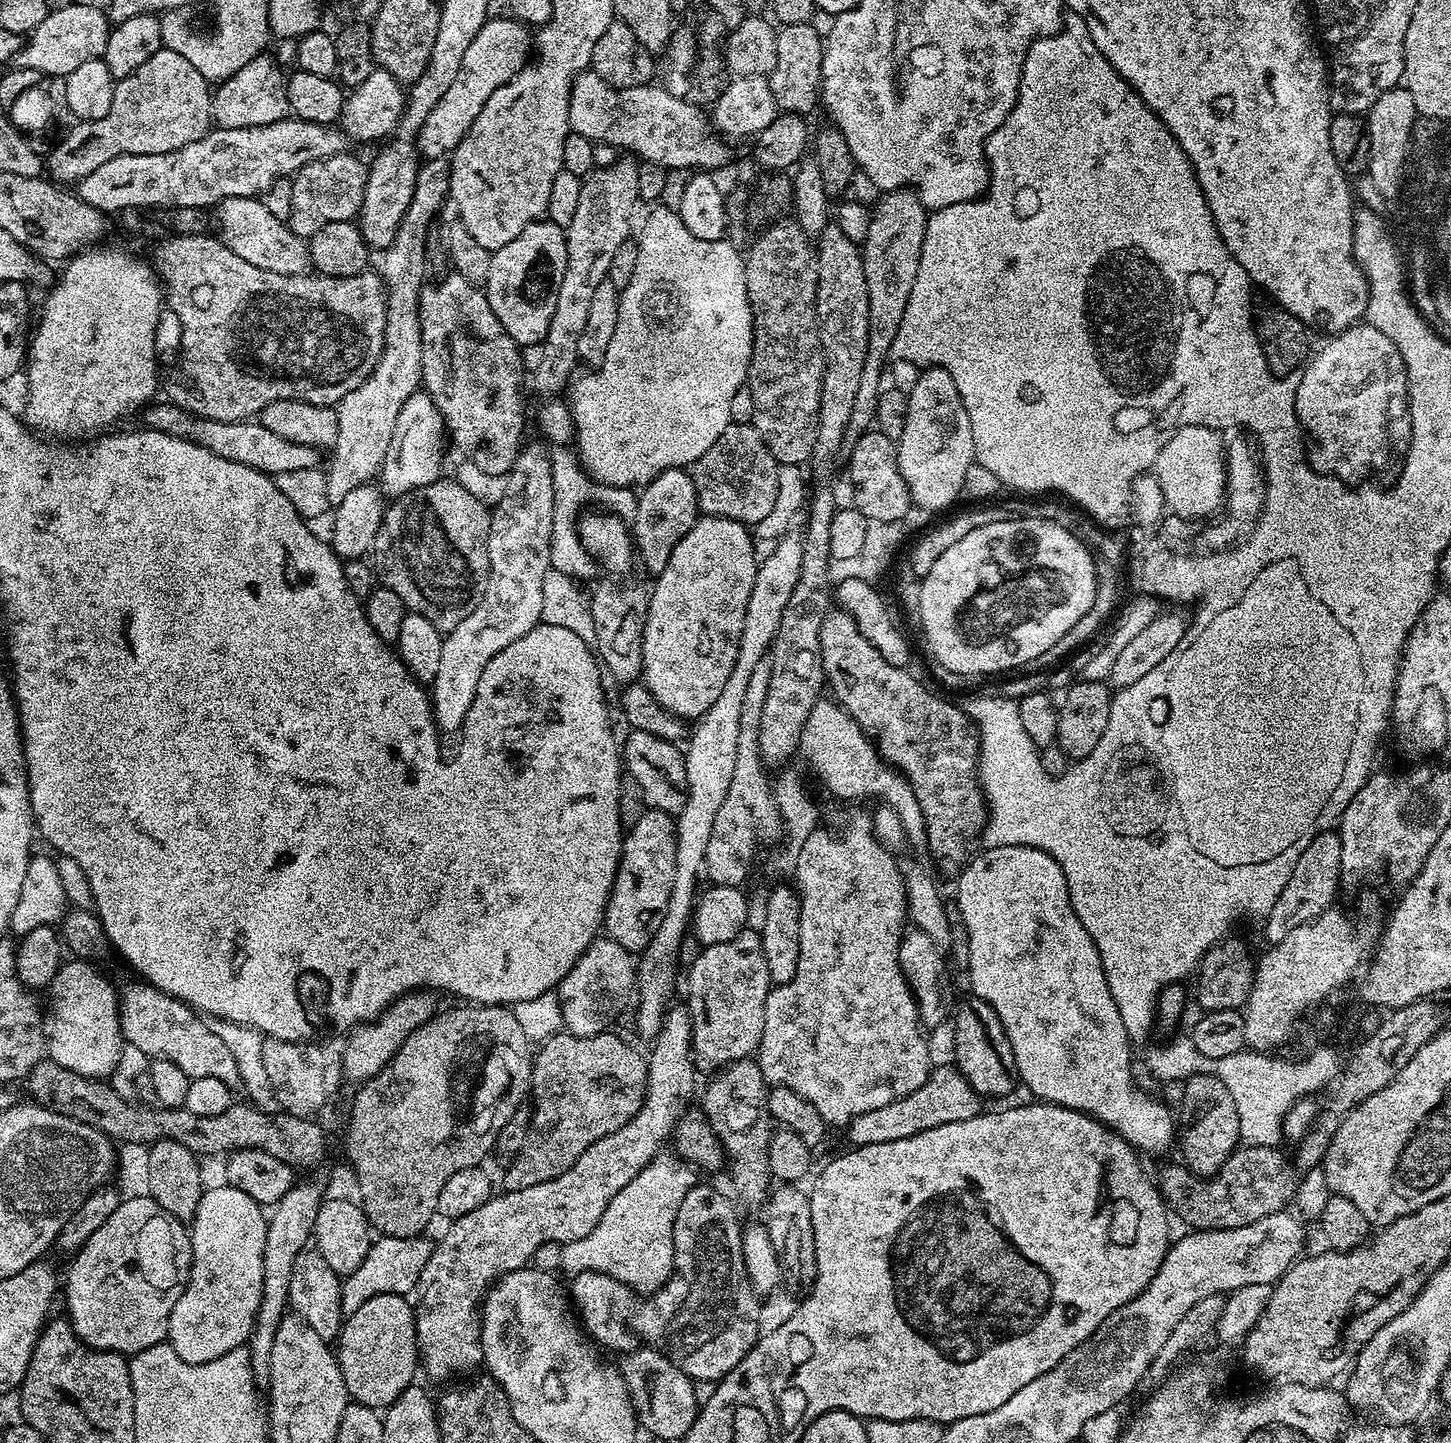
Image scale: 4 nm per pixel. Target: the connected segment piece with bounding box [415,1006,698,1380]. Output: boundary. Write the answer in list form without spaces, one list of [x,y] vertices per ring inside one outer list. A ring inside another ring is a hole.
[[[675,1006],[669,1007],[664,1014],[664,1021],[658,1033],[651,1041],[652,1053],[647,1053],[648,1061],[648,1086],[644,1093],[644,1101],[638,1110],[638,1114],[634,1114],[634,1118],[630,1118],[630,1122],[626,1126],[622,1126],[618,1130],[614,1130],[614,1134],[606,1134],[606,1138],[598,1138],[598,1142],[594,1142],[594,1146],[590,1146],[590,1150],[586,1150],[586,1154],[582,1154],[582,1158],[578,1158],[578,1162],[574,1162],[574,1166],[570,1166],[570,1170],[566,1170],[566,1174],[558,1174],[558,1178],[550,1178],[550,1182],[538,1182],[538,1186],[526,1186],[526,1190],[507,1190],[494,1194],[486,1202],[482,1202],[482,1206],[478,1206],[478,1210],[470,1210],[470,1214],[462,1214],[462,1218],[451,1221],[447,1225],[448,1229],[444,1232],[441,1240],[435,1241],[435,1248],[430,1254],[429,1261],[426,1262],[425,1269],[422,1270],[418,1295],[420,1294],[420,1304],[415,1305],[416,1313],[416,1330],[417,1330],[417,1346],[419,1348],[419,1363],[428,1371],[428,1376],[432,1380],[448,1380],[451,1376],[456,1376],[459,1372],[475,1373],[477,1369],[483,1365],[484,1351],[482,1350],[482,1342],[480,1341],[480,1322],[482,1319],[481,1304],[489,1288],[508,1272],[513,1272],[519,1268],[526,1268],[532,1264],[532,1255],[534,1250],[538,1250],[538,1246],[544,1246],[546,1242],[558,1242],[561,1246],[568,1244],[571,1240],[578,1238],[586,1238],[586,1234],[590,1234],[590,1230],[594,1230],[594,1226],[598,1226],[598,1222],[602,1218],[602,1214],[606,1214],[606,1206],[610,1206],[610,1202],[614,1198],[614,1194],[618,1194],[618,1190],[622,1190],[622,1186],[626,1186],[641,1170],[648,1165],[652,1159],[661,1155],[664,1143],[669,1143],[670,1137],[676,1128],[682,1115],[689,1107],[688,1099],[692,1096],[692,1091],[696,1088],[696,1075],[698,1069],[692,1051],[692,1016],[688,1013],[687,1007]]]

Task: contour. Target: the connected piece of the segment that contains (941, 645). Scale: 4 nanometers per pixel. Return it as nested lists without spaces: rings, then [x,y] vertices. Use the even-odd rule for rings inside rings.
[[[1019,514],[1013,515],[1013,520],[1000,520],[993,518],[986,526],[970,530],[954,542],[954,546],[946,546],[946,550],[936,552],[930,563],[930,574],[926,574],[920,582],[920,611],[919,627],[924,627],[924,640],[932,651],[932,656],[948,672],[956,676],[988,676],[991,672],[1008,672],[1011,668],[1020,668],[1023,664],[1031,665],[1033,660],[1040,654],[1054,646],[1056,642],[1088,610],[1094,605],[1096,596],[1096,557],[1092,550],[1085,544],[1075,531],[1064,528],[1057,521],[1044,519],[1042,517],[1024,517]]]

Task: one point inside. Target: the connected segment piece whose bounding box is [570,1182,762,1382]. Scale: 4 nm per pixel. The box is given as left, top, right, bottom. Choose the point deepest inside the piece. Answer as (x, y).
(706, 1317)

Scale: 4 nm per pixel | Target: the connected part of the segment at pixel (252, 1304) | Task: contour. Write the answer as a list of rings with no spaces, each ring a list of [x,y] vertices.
[[[221,1183],[221,1188],[209,1187],[200,1195],[198,1210],[190,1221],[192,1242],[192,1269],[188,1271],[188,1281],[174,1302],[168,1319],[167,1343],[172,1345],[174,1354],[191,1364],[205,1364],[230,1354],[230,1350],[247,1345],[256,1324],[256,1310],[262,1294],[262,1258],[266,1250],[266,1230],[268,1216],[265,1209],[250,1194]]]

